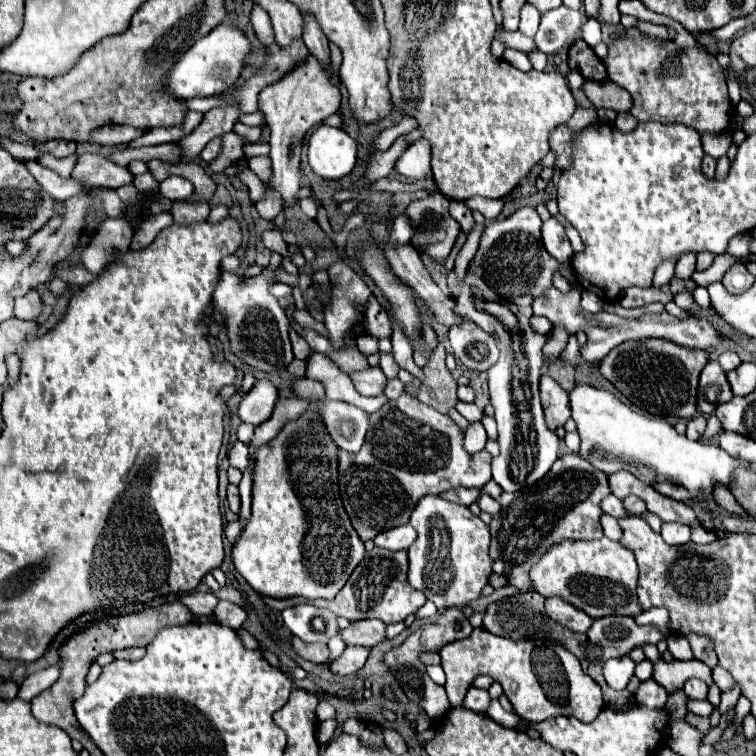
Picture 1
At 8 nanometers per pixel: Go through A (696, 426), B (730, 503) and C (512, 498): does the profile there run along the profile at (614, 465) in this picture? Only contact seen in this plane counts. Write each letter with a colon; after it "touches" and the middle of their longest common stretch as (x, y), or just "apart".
A: touches (691, 439)
B: touches (713, 490)
C: touches (593, 465)

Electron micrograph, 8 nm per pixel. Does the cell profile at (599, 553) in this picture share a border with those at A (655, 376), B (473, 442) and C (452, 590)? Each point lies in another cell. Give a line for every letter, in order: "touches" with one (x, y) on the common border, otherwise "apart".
A: apart
B: apart
C: apart

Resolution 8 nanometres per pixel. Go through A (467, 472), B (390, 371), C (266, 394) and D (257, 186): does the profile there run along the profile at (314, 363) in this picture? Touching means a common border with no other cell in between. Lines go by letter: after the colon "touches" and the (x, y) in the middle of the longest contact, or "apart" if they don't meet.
A: touches (380, 408)
B: apart
C: apart
D: apart

